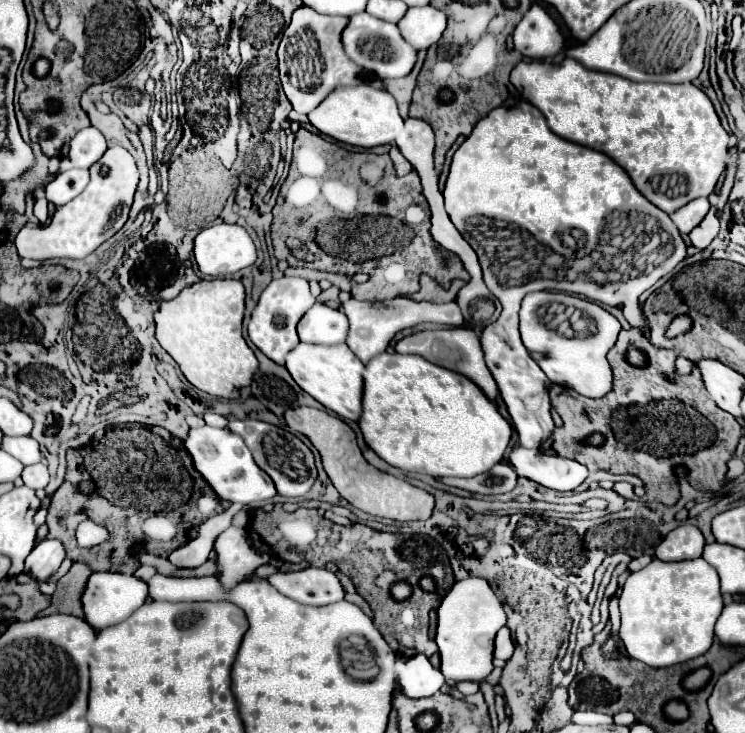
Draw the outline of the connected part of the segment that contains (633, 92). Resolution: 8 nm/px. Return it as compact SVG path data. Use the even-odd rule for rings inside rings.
M569 57L563 59L559 65L549 65L541 61L533 61L533 63L521 61L511 71L511 83L517 87L521 97L525 97L531 105L535 105L545 115L547 125L555 135L607 153L629 173L635 187L665 213L673 213L675 209L681 209L683 205L687 205L697 197L709 197L727 169L725 159L729 149L729 133L723 129L721 119L715 113L715 107L709 101L709 97L693 83L681 83L681 85L635 83L619 75L587 69L577 59L569 59ZM661 173L685 175L689 183L687 193L677 199L669 199L663 193L655 193L649 179Z

